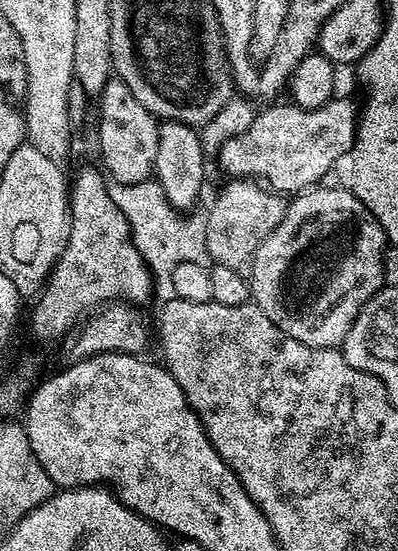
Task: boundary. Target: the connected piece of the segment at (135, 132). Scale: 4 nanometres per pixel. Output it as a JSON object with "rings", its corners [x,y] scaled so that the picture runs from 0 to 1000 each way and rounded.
{"rings":[[[281,138],[261,152],[246,185],[246,272],[256,278],[264,314],[286,330],[342,334],[364,330],[387,314],[392,269],[397,267],[399,216],[332,174],[322,152]]]}

